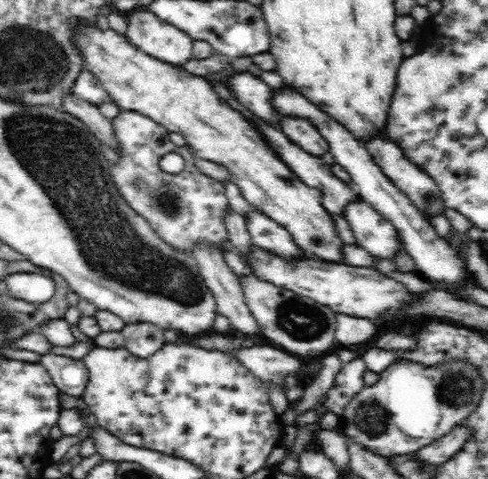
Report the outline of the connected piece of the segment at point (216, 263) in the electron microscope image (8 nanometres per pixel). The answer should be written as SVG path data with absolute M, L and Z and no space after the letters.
M201 244L198 248L193 249L191 257L195 259L201 271L201 277L205 280L205 285L211 290L213 297L217 301L217 310L221 316L226 316L229 322L237 332L242 335L251 336L251 334L261 334L261 327L257 319L253 317L247 303L245 303L244 289L240 284L240 279L231 268L225 263L223 253L214 252L213 248Z

